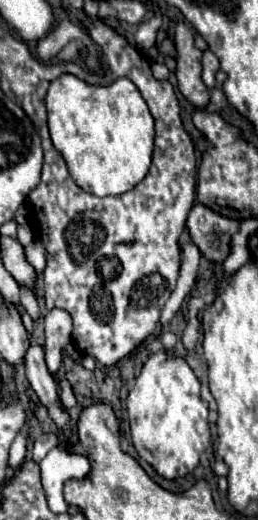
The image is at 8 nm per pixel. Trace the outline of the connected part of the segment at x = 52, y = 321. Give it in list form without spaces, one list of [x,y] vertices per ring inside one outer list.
[[[49,309],[45,313],[45,361],[47,369],[55,373],[63,361],[63,353],[71,343],[73,321],[65,309]]]

